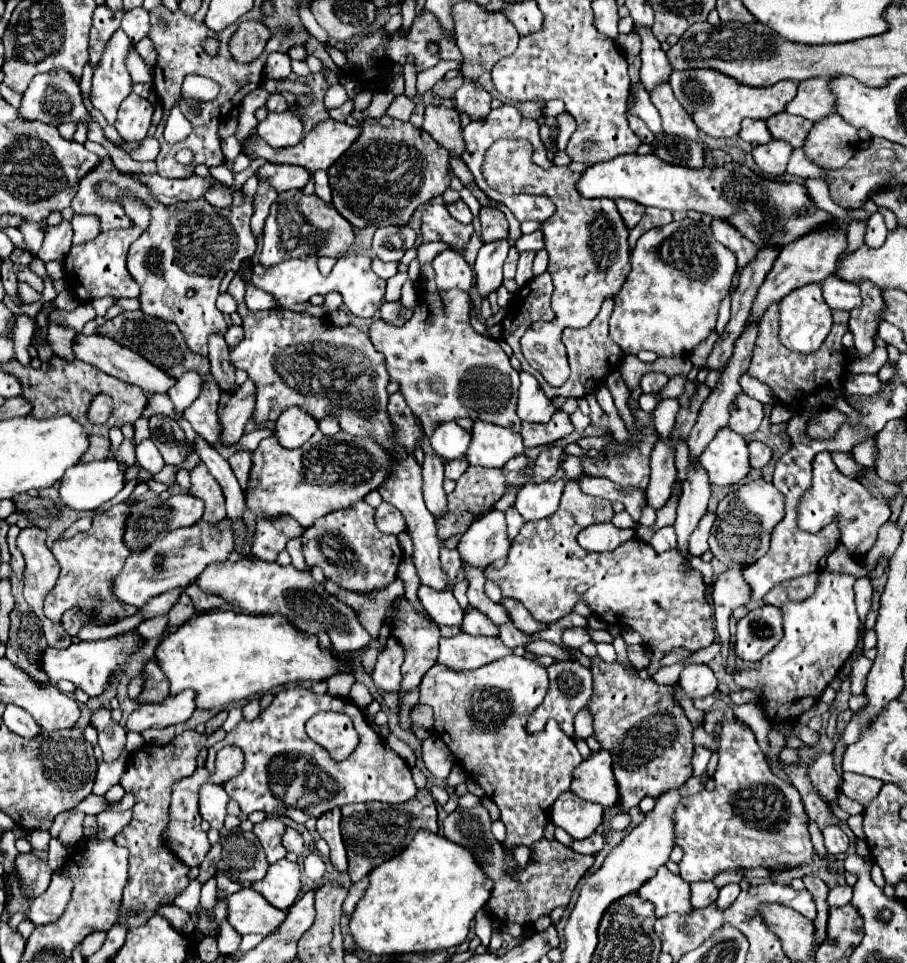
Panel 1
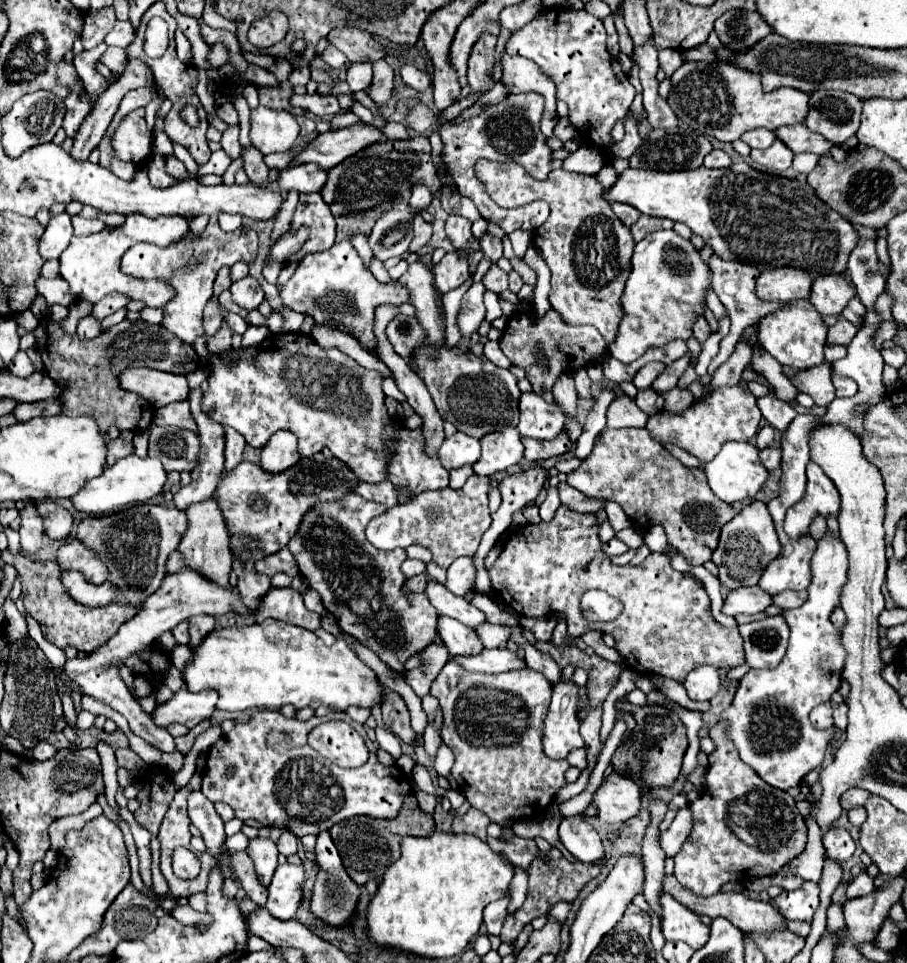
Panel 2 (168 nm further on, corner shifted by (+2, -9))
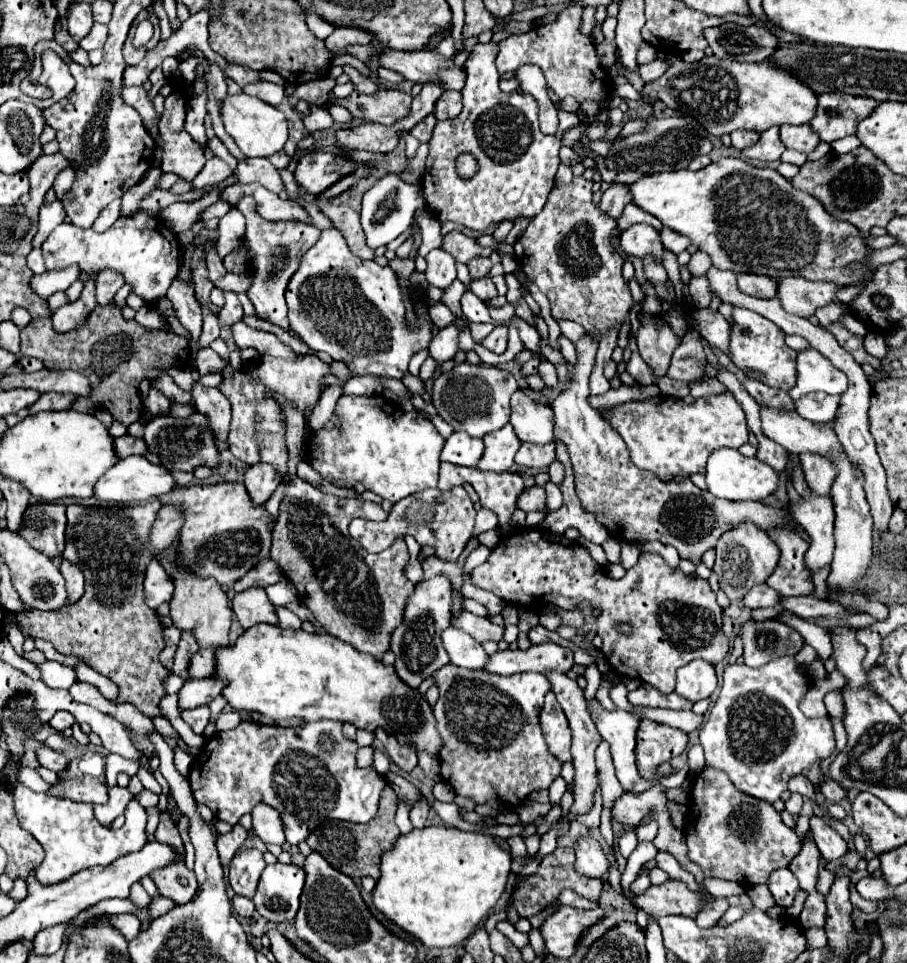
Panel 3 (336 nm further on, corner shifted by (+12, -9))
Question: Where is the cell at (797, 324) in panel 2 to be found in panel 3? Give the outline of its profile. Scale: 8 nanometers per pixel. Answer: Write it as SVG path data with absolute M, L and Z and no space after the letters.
M732 310L732 334L730 334L730 360L742 372L758 372L762 384L780 390L792 390L796 382L796 350L788 348L784 342L784 332L768 318L746 310Z

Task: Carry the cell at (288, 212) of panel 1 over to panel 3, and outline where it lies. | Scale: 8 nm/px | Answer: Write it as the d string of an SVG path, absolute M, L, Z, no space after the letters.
M226 292L224 298L226 298L226 304L222 306L222 310L218 314L218 320L220 320L220 326L228 326L230 328L232 324L242 320L244 312L242 312L242 306L240 306L238 296L234 292Z

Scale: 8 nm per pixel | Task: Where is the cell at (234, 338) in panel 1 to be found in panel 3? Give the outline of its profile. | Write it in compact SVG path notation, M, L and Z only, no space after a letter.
M206 314L204 316L204 328L202 328L202 336L198 340L198 344L202 348L210 346L216 338L220 336L220 326L218 326L218 318L214 314Z

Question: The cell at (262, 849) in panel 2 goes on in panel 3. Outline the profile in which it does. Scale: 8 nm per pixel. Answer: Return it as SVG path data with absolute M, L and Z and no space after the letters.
M250 848L250 850L236 854L228 866L228 882L234 894L252 898L258 886L258 878L264 868L266 868L266 862L260 850Z

